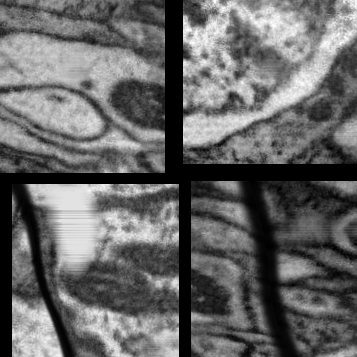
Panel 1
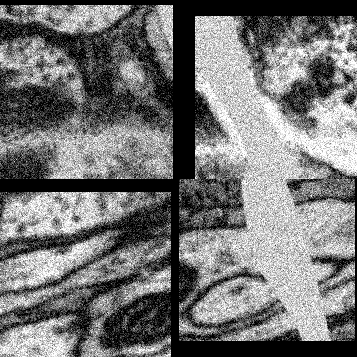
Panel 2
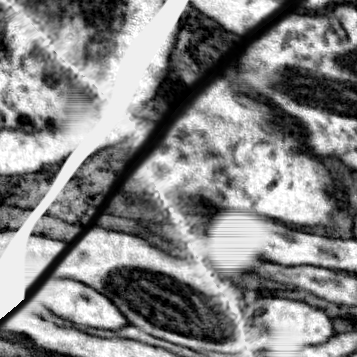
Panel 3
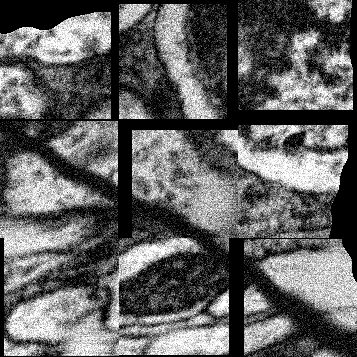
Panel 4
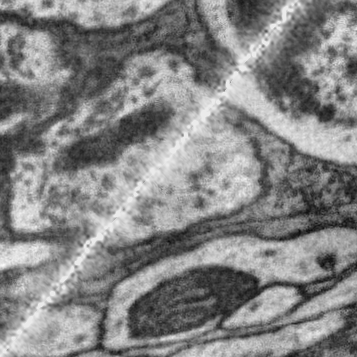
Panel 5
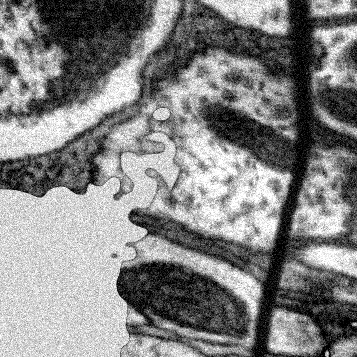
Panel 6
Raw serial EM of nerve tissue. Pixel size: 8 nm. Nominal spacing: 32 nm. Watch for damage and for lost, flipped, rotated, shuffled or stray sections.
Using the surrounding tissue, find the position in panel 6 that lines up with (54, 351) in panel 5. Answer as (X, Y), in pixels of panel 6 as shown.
(276, 346)

